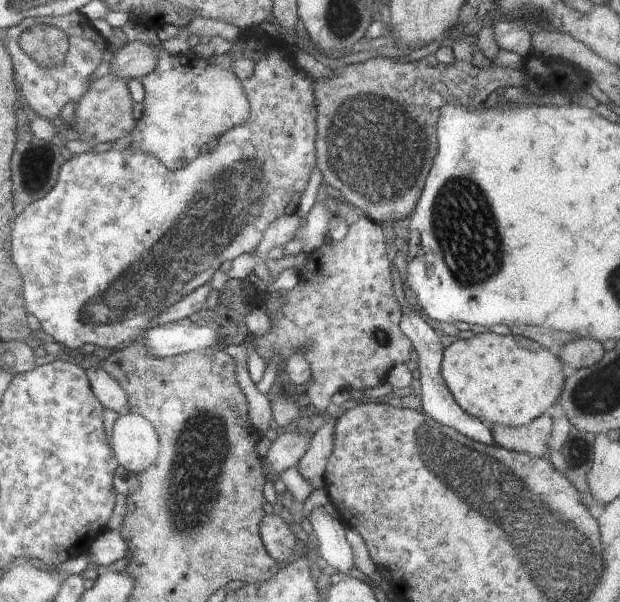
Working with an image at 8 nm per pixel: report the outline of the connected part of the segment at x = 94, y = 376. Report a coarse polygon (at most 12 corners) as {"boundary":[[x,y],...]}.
{"boundary":[[100,365],[87,368],[92,392],[104,408],[129,412],[125,390]]}

